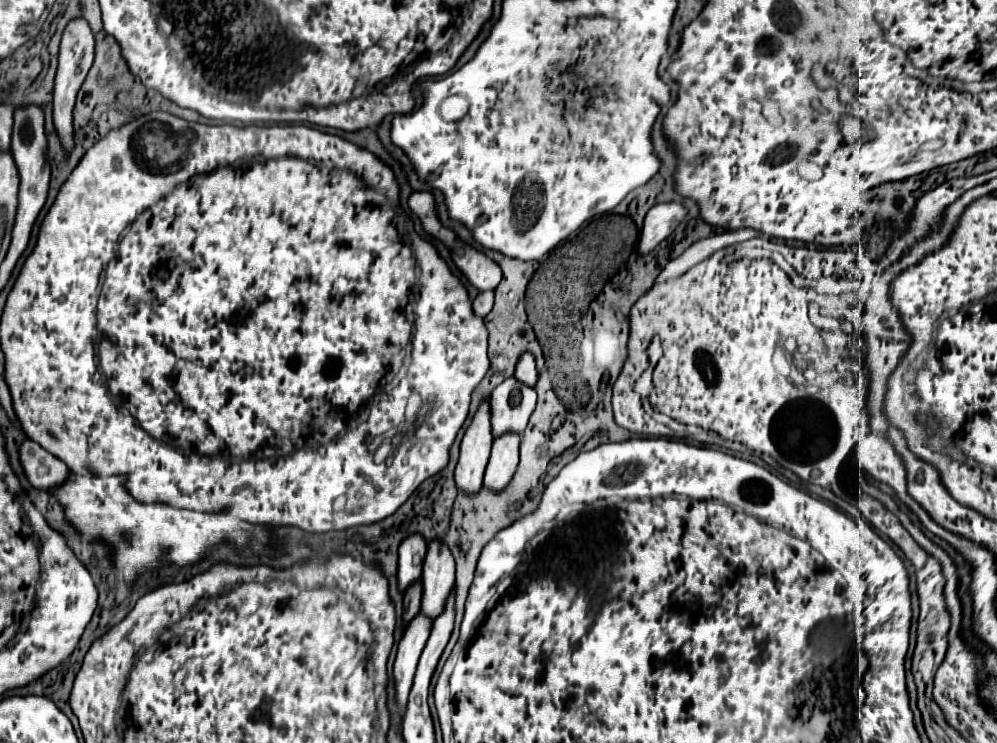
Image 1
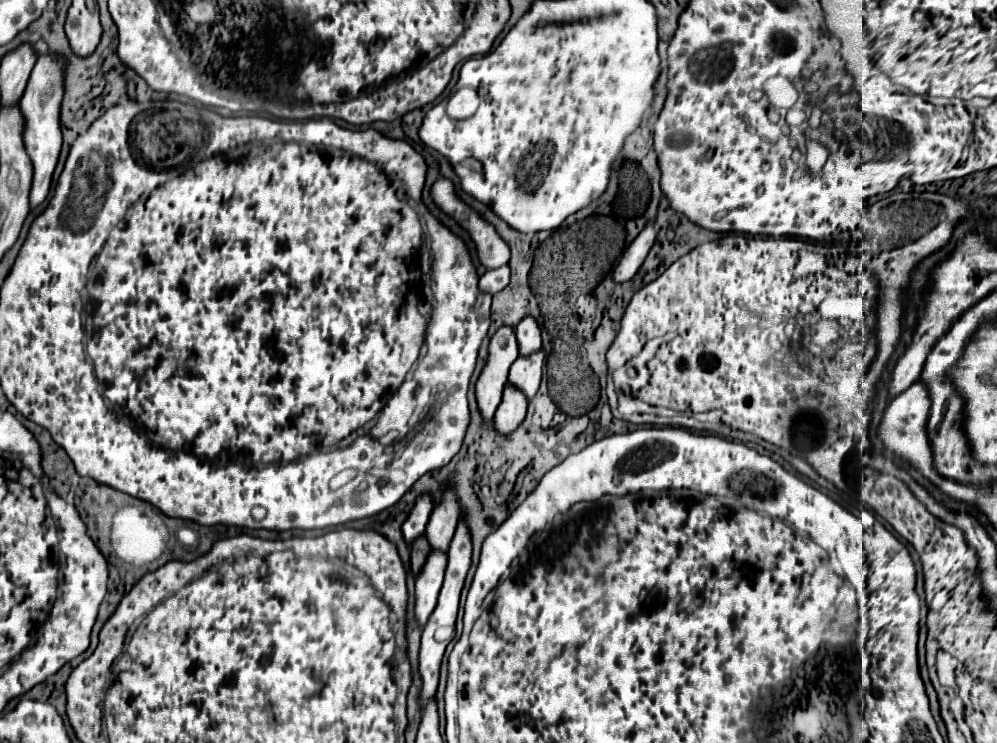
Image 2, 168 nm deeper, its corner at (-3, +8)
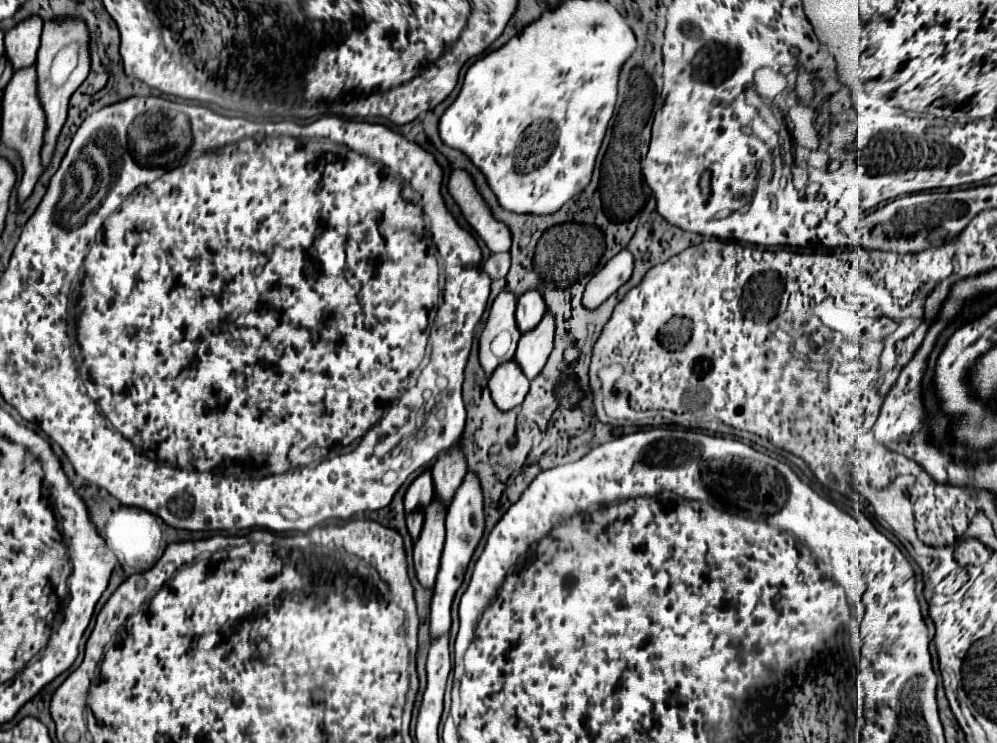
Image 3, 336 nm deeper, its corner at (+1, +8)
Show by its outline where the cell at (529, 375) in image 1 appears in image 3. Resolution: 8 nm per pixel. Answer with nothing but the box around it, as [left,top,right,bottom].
[516,292,546,334]

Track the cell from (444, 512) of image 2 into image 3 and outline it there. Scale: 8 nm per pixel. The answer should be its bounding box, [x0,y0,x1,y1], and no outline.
[432,446,468,508]

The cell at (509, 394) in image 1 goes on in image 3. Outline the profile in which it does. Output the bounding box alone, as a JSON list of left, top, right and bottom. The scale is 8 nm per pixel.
[514,314,554,380]

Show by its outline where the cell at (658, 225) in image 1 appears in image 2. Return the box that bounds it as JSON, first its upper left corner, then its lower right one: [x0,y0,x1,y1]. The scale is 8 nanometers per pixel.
[612,222,656,284]

